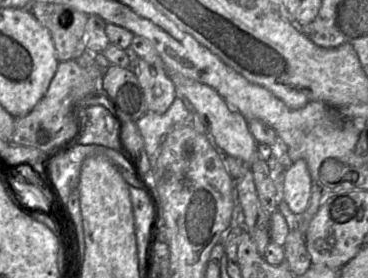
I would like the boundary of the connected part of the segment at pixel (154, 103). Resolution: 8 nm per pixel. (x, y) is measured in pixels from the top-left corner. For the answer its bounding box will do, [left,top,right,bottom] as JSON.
[125,49,176,113]

